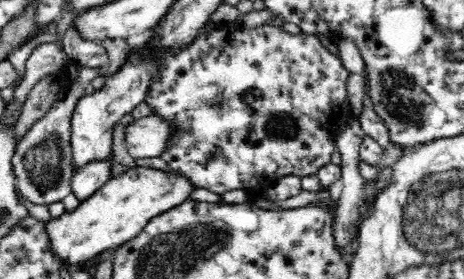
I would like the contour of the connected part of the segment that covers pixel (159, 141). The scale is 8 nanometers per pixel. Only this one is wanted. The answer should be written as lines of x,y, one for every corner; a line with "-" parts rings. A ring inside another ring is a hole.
149,115
134,119
123,127
123,142
134,159
153,158
164,151
171,131
170,124
158,116

